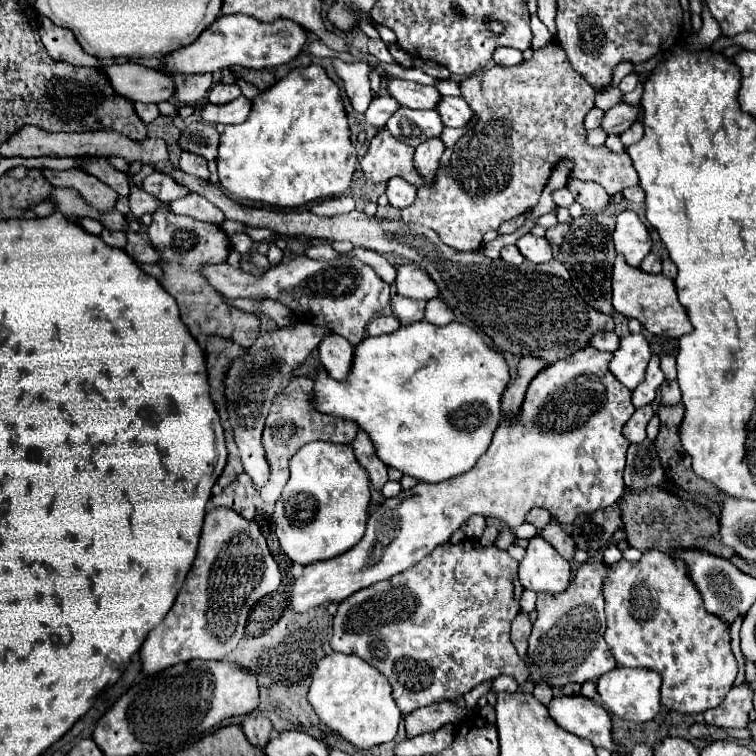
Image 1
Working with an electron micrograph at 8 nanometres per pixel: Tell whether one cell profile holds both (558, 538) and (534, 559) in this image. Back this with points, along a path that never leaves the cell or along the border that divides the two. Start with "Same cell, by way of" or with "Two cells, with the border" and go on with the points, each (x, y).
Two cells, with the border (537, 536), (549, 542), (563, 558), (572, 562)

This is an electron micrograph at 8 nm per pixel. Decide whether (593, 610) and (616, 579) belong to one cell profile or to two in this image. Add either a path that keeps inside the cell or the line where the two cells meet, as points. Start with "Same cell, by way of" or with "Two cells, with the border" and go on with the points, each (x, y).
Two cells, with the border (608, 565), (606, 576), (602, 583), (604, 613), (606, 616), (604, 639), (611, 654), (615, 657), (618, 667)

